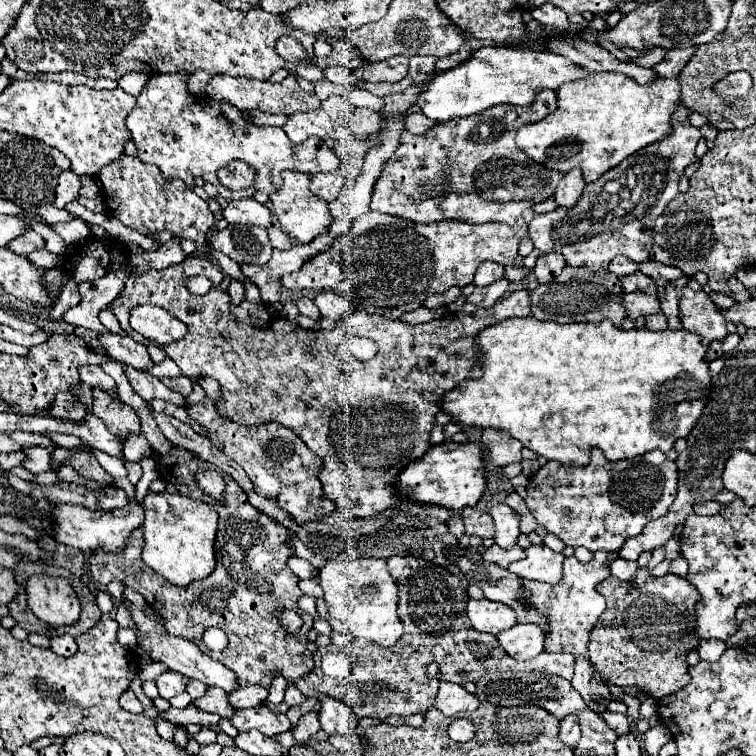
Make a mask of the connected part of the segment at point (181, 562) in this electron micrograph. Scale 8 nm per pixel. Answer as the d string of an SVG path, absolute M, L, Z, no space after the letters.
M149 493L143 499L143 561L169 583L185 587L191 581L211 575L215 569L215 531L217 531L217 513L211 505L203 501L189 499L179 493Z

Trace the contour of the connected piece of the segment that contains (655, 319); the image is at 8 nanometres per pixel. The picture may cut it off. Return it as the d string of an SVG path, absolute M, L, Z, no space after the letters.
M655 313L655 315L647 315L645 317L645 327L653 329L653 331L661 331L667 329L667 317L663 313Z

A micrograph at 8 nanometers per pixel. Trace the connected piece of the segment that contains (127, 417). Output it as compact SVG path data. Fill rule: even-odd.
M93 387L91 391L93 391L93 415L97 415L113 435L125 441L131 435L139 433L139 417L131 407L123 405L109 391L103 391L99 387Z

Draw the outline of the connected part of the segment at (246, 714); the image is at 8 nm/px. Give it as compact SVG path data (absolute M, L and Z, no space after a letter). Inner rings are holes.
M259 705L259 707L251 707L251 709L237 709L235 715L231 717L231 723L239 731L257 729L267 737L277 737L279 733L291 729L287 715L273 713L267 705Z

